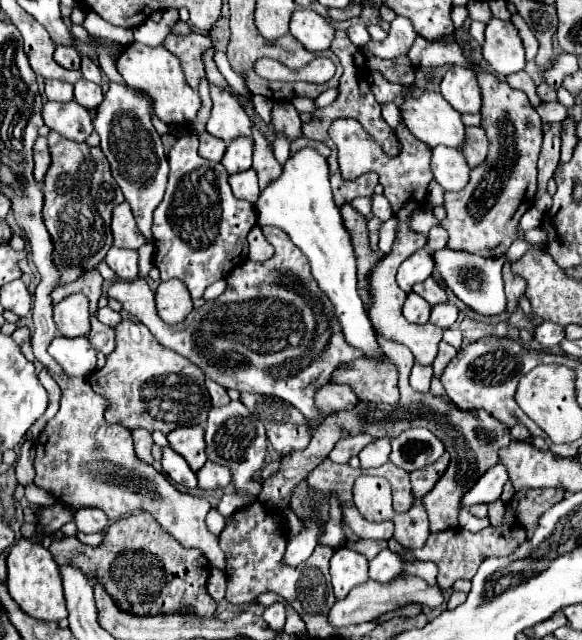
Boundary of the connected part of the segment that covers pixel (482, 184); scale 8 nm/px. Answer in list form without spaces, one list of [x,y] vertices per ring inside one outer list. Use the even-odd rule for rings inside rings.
[[[472,62],[470,70],[476,74],[478,84],[482,88],[482,128],[488,134],[490,140],[490,152],[484,164],[474,168],[470,172],[470,182],[464,190],[460,192],[446,192],[444,194],[444,208],[446,208],[446,218],[440,222],[440,226],[448,232],[448,248],[458,250],[458,252],[468,252],[468,254],[478,254],[478,256],[502,256],[510,244],[516,238],[522,238],[522,232],[518,230],[518,222],[514,218],[528,186],[536,182],[536,162],[542,146],[542,120],[536,112],[536,108],[530,104],[526,94],[522,90],[510,88],[506,82],[500,82],[492,72],[482,68],[480,64]]]

